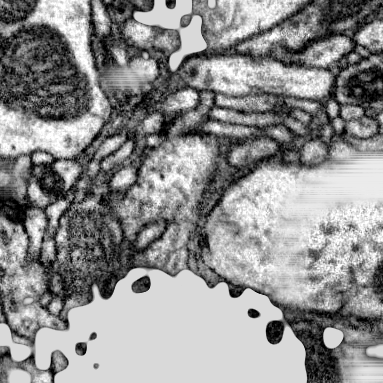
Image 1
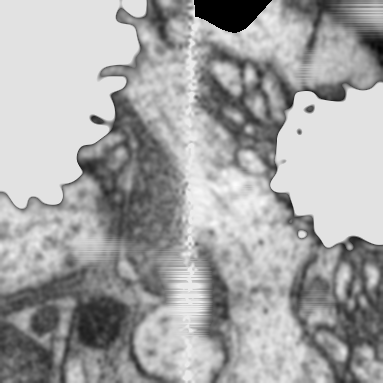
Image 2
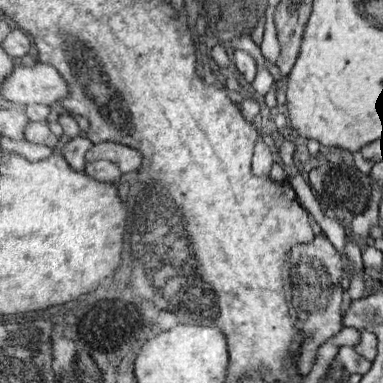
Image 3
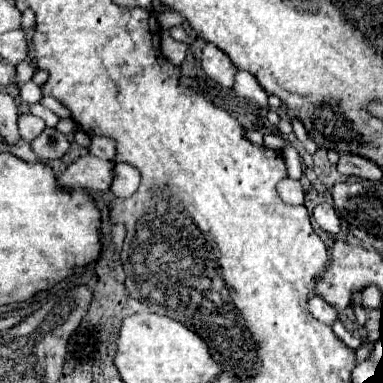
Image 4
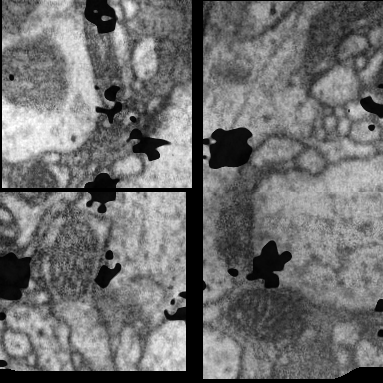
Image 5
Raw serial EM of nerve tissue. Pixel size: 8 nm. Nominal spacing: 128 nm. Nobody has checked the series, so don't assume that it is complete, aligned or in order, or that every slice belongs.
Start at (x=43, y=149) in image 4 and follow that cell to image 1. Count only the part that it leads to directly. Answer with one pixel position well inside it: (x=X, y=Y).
(x=366, y=128)

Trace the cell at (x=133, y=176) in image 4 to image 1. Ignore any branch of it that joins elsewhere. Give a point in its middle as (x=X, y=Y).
(x=315, y=152)

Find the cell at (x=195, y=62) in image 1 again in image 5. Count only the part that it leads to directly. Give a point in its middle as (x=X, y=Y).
(x=337, y=86)

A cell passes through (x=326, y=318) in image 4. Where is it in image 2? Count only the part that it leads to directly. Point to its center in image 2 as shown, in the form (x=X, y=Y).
(x=336, y=351)

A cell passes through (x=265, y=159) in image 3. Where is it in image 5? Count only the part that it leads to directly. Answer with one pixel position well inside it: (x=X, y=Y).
(x=132, y=164)

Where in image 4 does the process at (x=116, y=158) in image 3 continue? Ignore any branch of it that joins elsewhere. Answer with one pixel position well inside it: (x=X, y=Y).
(x=90, y=173)

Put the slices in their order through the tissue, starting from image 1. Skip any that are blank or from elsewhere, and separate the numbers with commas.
1, 5, 3, 2, 4

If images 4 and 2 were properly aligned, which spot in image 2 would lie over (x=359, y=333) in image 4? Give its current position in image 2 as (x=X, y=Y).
(x=353, y=344)

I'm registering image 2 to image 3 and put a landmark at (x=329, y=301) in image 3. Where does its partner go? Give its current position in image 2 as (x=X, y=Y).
(x=321, y=304)

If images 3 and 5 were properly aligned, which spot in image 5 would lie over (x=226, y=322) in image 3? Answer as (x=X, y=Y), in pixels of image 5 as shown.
(x=148, y=307)

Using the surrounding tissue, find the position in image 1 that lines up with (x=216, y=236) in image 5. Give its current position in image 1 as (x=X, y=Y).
(x=205, y=240)

